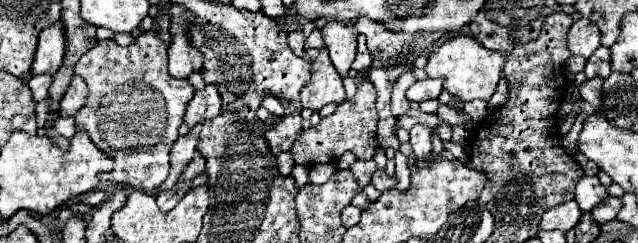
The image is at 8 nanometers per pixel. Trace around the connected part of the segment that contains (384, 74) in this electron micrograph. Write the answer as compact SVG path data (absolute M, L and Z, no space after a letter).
M360 16L356 20L350 22L358 34L364 34L368 40L368 52L372 56L372 70L368 72L370 82L374 84L376 92L378 92L378 100L376 100L376 108L378 108L378 138L380 138L380 148L394 148L395 151L400 150L400 140L394 136L392 126L396 124L396 118L390 114L390 92L392 92L392 84L396 82L396 78L404 72L408 72L414 66L414 60L418 58L418 54L426 52L432 48L434 42L438 42L444 34L442 32L416 32L416 34L404 34L404 32L394 32L390 28L386 28L380 20L370 20L366 16Z

